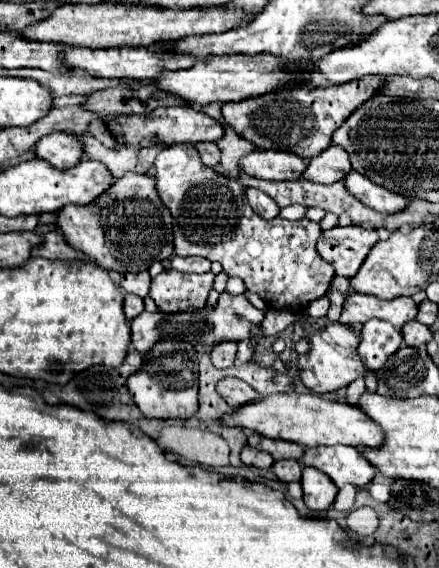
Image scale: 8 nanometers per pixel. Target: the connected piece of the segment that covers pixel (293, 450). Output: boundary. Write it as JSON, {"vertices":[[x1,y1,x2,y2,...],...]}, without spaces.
{"vertices":[[250,435,248,437,248,445,268,451,274,459,300,459,302,455,302,447,296,443,288,443,288,441,276,441,276,439,268,439,262,435]]}

